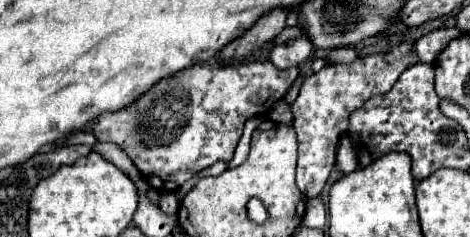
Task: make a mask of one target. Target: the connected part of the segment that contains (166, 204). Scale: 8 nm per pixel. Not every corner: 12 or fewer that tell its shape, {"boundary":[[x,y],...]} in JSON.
{"boundary":[[162,192],[159,208],[165,214],[175,214],[179,204],[177,196]]}

